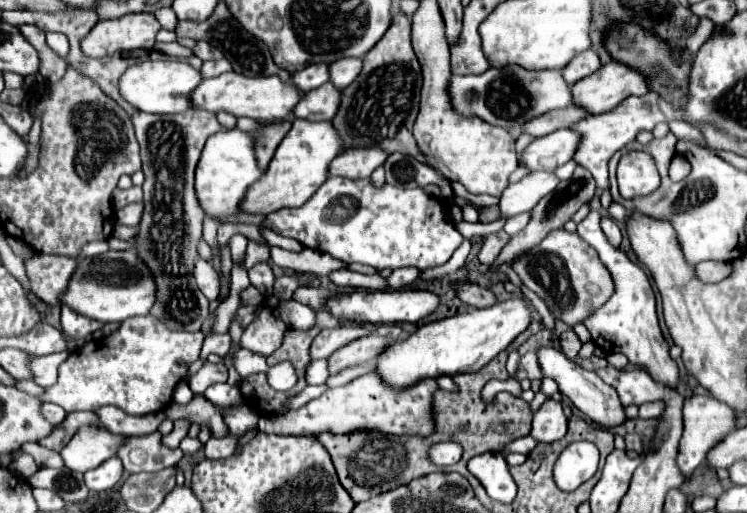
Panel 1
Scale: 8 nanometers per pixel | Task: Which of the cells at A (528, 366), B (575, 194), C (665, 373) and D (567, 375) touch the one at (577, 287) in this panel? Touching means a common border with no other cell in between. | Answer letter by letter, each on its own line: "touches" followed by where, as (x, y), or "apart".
A: apart
B: touches (537, 244)
C: touches (604, 266)
D: apart

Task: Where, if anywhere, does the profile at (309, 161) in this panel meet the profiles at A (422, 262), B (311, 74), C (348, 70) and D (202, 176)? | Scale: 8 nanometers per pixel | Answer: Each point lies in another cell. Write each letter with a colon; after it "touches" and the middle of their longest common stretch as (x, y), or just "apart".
A: touches (301, 204)
B: apart
C: apart
D: touches (247, 190)

